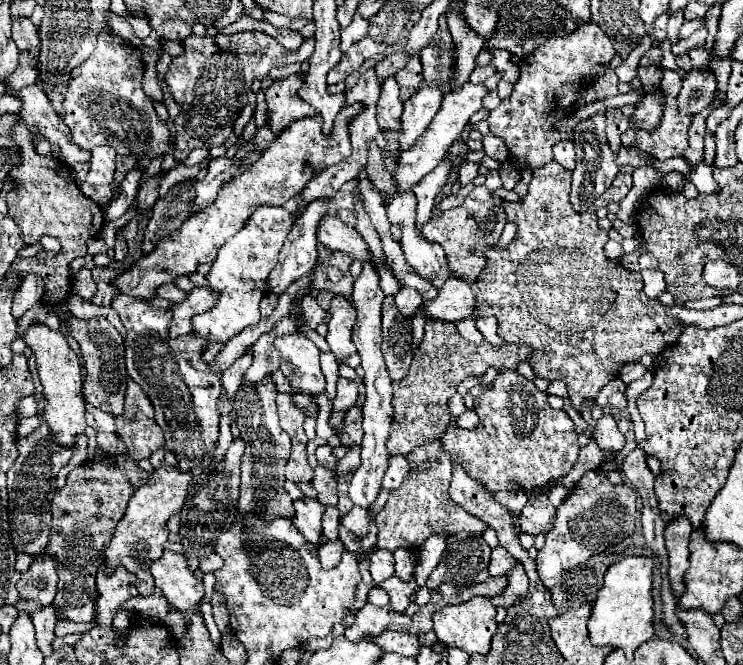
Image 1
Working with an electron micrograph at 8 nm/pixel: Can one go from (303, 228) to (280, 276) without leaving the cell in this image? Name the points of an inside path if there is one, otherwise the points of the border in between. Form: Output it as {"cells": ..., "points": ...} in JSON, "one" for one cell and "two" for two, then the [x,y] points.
{"cells":"one","points":[[307,241],[291,255]]}

